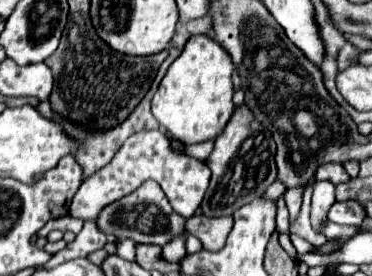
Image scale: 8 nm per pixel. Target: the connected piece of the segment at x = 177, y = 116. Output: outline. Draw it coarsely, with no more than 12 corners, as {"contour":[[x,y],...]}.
{"contour":[[191,36],[153,96],[179,142],[215,138],[233,114],[235,66]]}

